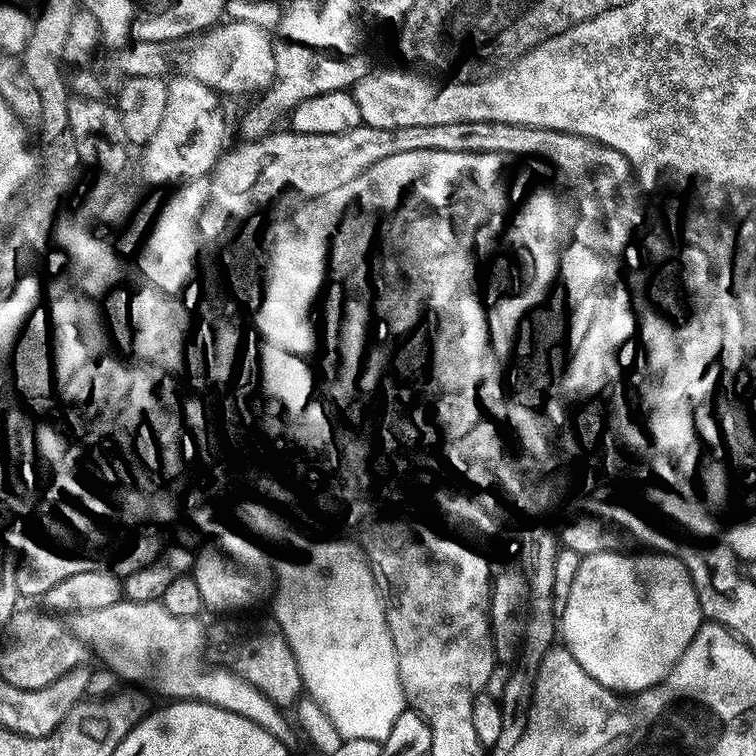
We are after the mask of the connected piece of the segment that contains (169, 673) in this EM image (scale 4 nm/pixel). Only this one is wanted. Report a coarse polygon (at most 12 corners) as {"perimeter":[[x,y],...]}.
{"perimeter":[[122,598],[68,627],[116,675],[166,700],[218,706],[285,748],[298,734],[220,665],[207,631]]}

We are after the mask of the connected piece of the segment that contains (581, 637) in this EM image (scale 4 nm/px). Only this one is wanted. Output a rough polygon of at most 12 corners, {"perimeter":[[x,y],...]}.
{"perimeter":[[581,559],[558,616],[590,678],[635,694],[701,623],[679,561]]}

